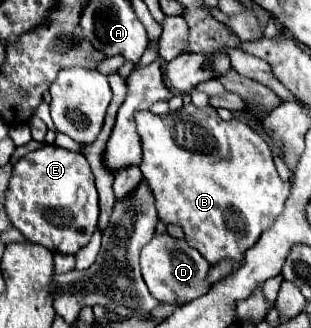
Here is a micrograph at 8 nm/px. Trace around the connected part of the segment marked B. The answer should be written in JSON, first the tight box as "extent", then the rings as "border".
{"extent":[136,105,290,263],"border":[[[194,105],[182,107],[180,111],[164,117],[140,111],[136,113],[136,123],[144,145],[140,169],[152,187],[152,193],[156,193],[156,209],[160,219],[180,225],[188,245],[198,249],[210,263],[218,263],[228,257],[242,257],[244,251],[250,249],[282,215],[286,199],[290,197],[290,183],[280,179],[266,139],[252,131],[246,123],[222,121],[216,109],[208,113],[206,109],[196,109]]]}

